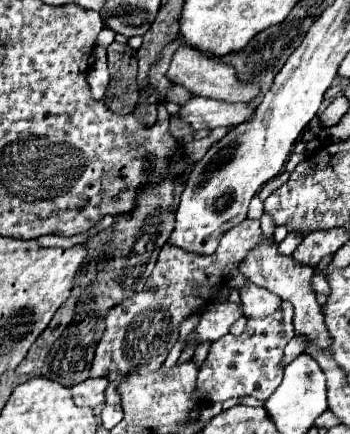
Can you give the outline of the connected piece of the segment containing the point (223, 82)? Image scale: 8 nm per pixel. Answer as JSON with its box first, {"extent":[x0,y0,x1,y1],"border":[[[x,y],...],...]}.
{"extent":[168,47,260,103],"border":[[[178,47],[178,51],[174,53],[172,57],[172,63],[170,63],[170,71],[168,71],[168,77],[190,89],[192,93],[196,95],[202,95],[202,97],[210,97],[210,99],[220,99],[220,101],[228,101],[228,103],[238,103],[238,101],[252,101],[258,93],[260,93],[260,85],[256,83],[244,83],[238,79],[236,75],[236,69],[232,65],[226,65],[226,63],[218,63],[210,57],[204,57],[200,55],[196,49],[192,47]]]}

